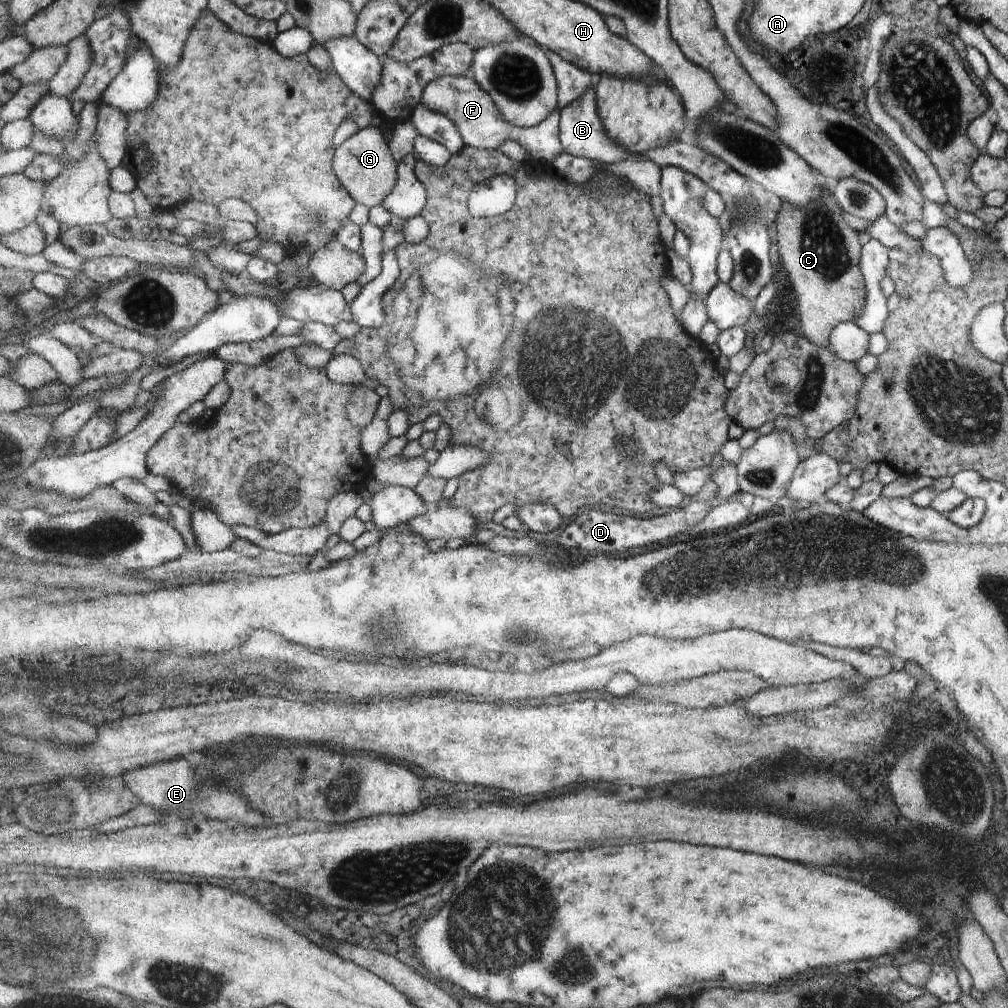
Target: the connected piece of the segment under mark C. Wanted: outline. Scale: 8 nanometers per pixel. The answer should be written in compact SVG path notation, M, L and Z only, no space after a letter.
M823 190L815 201L811 200L805 207L802 207L801 209L795 209L787 203L782 203L780 212L777 214L774 224L771 226L772 239L776 244L779 256L778 270L782 273L783 276L785 276L787 284L789 284L789 286L794 290L794 295L796 296L797 316L798 321L800 322L801 334L815 346L823 347L824 349L829 348L828 338L831 330L833 330L833 327L837 326L839 323L853 323L853 318L864 305L865 298L864 280L858 267L860 245L857 241L857 233L844 221L843 216L844 214L838 208L838 204L835 202L835 199L825 190Z

